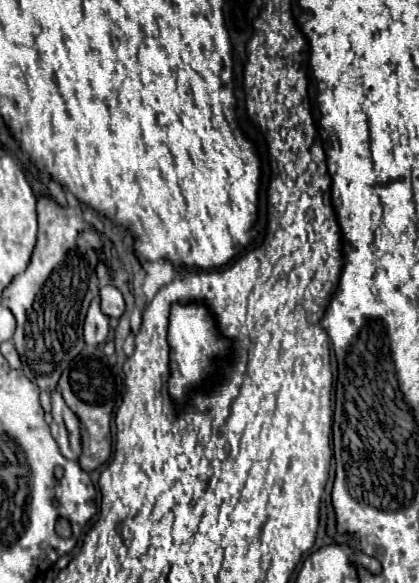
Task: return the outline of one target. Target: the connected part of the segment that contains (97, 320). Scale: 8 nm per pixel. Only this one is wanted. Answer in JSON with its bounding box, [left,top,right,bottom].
[84,299,110,345]

